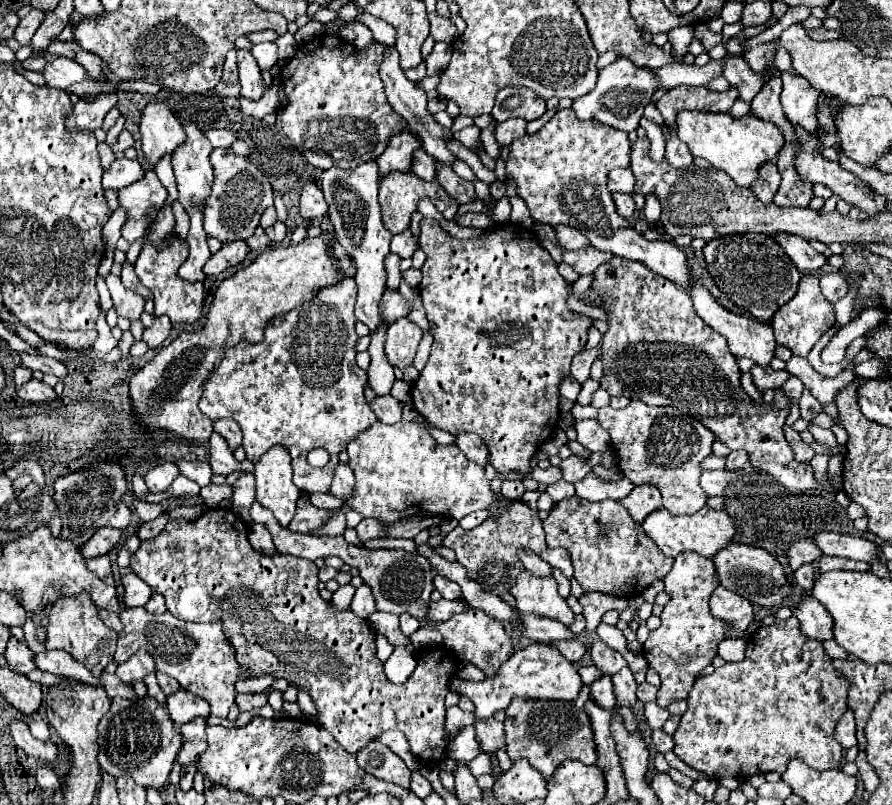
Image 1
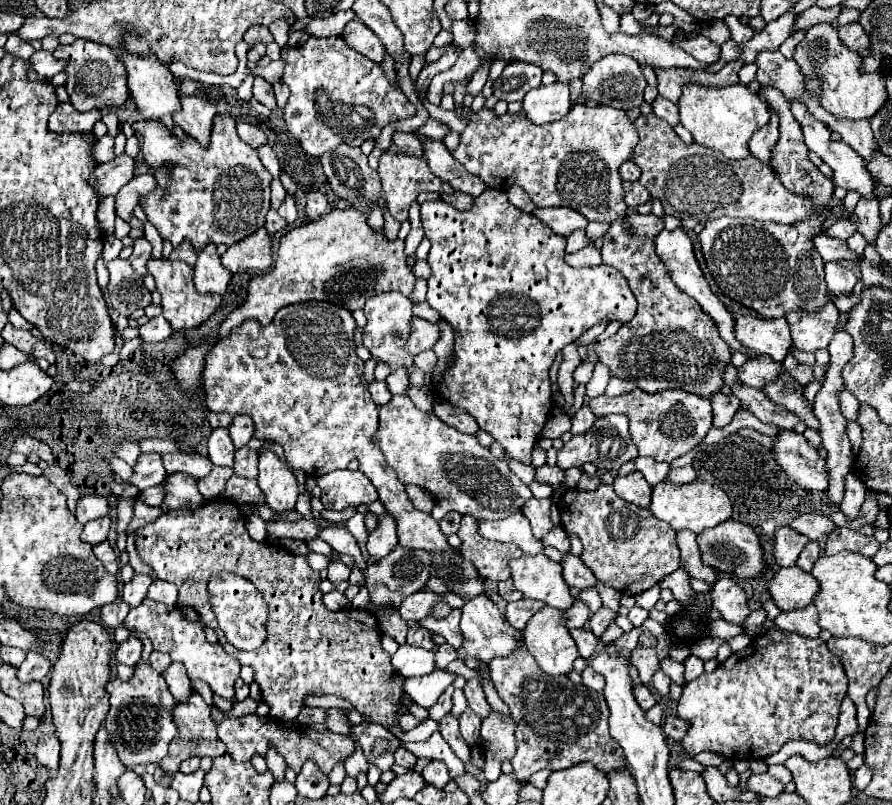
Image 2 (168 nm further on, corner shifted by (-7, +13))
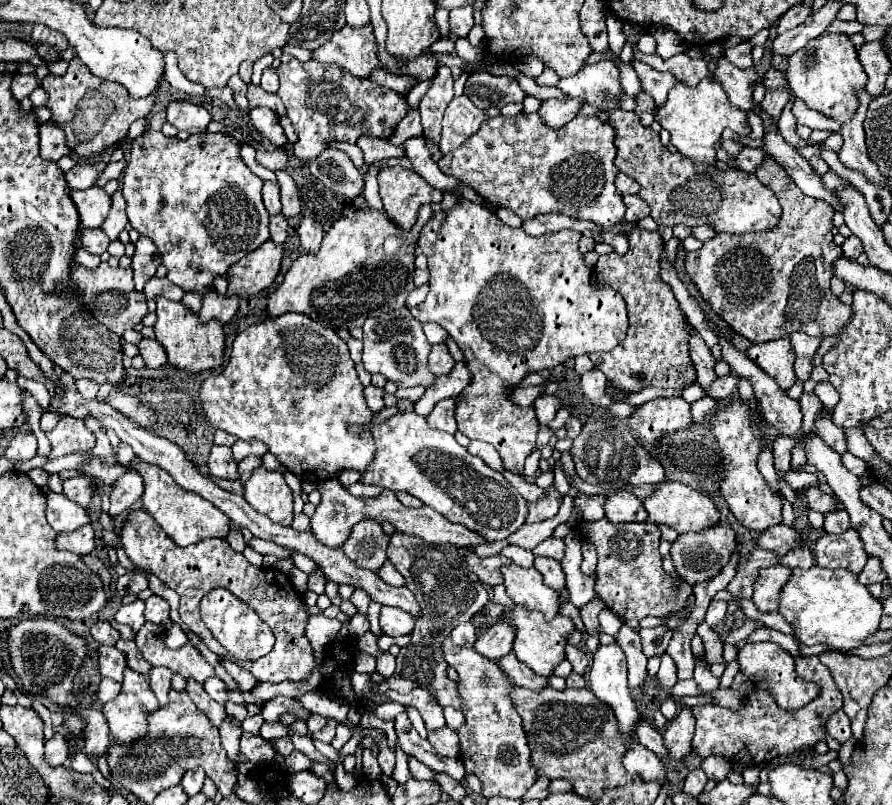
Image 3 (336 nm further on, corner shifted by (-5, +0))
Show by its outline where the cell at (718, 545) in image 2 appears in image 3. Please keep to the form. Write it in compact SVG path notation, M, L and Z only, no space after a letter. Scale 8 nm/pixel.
M714 526L706 532L688 532L674 542L672 560L676 564L680 578L690 586L694 586L722 572L722 568L730 562L730 556L734 554L734 548L736 548L734 544L736 544L736 532L730 526Z

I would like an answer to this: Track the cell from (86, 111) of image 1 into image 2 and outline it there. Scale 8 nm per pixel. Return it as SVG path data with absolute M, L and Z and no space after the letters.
M68 101L58 103L56 111L48 119L48 131L52 133L86 133L100 119L100 111L78 113Z

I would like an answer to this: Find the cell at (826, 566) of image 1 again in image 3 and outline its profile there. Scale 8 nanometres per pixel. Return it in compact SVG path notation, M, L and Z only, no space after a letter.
M854 528L842 534L824 534L814 546L816 564L822 568L850 568L860 574L868 562L868 554Z

